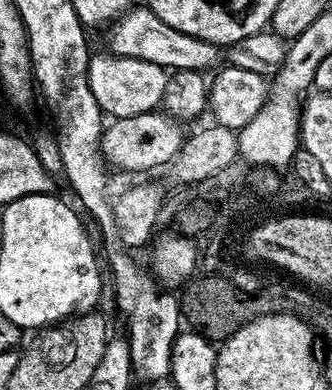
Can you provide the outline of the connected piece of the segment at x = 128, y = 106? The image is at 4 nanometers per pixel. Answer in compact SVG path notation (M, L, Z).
M102 53L89 58L87 81L102 113L114 119L128 118L153 112L163 104L168 73L163 66L145 60Z

